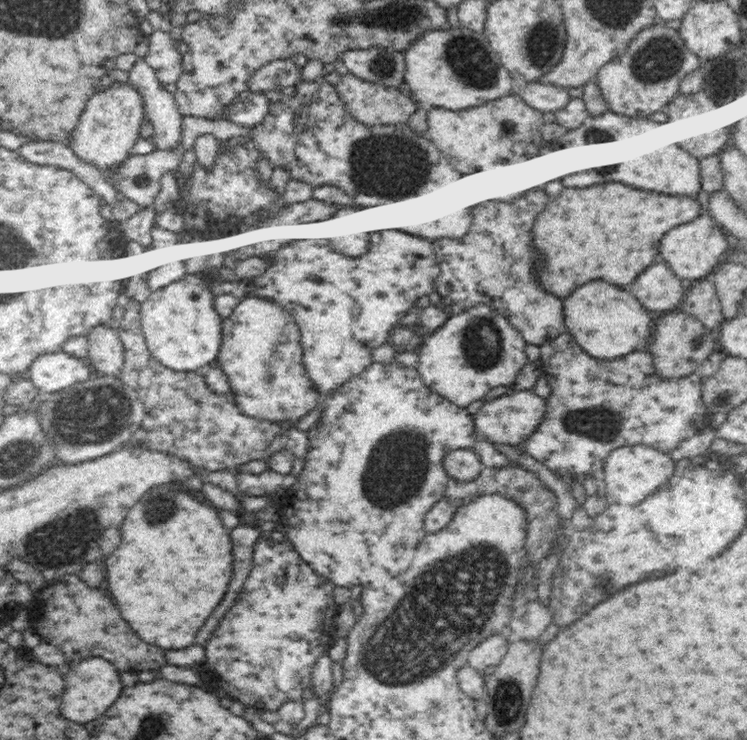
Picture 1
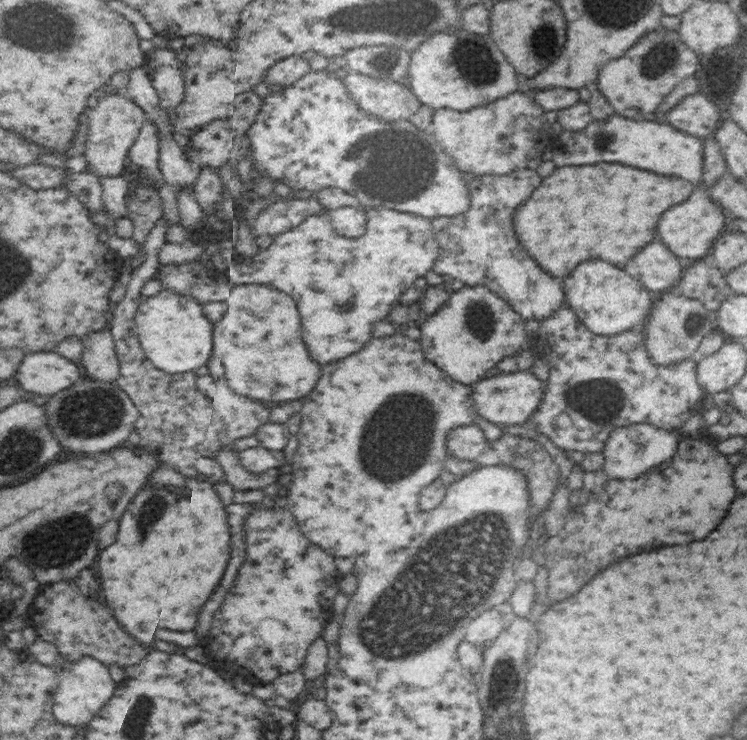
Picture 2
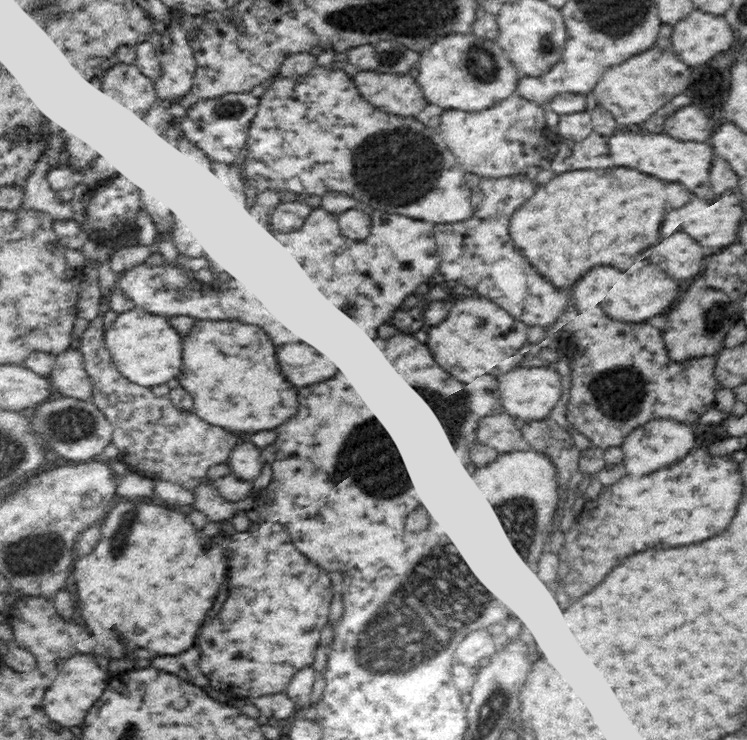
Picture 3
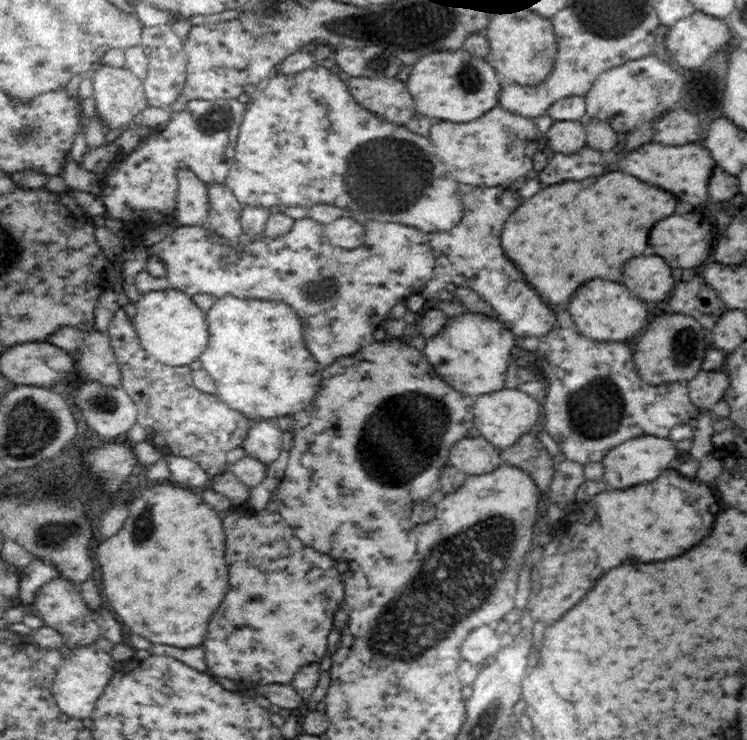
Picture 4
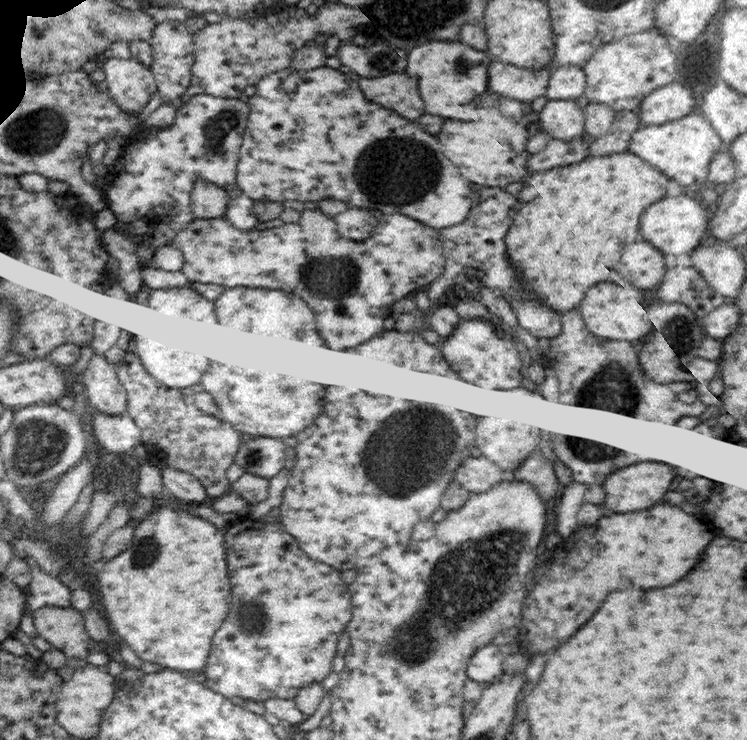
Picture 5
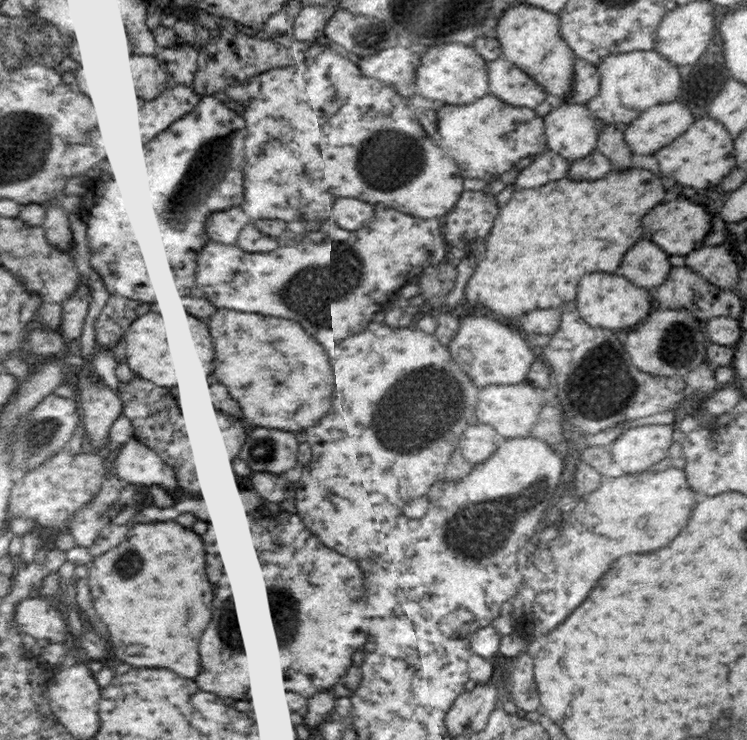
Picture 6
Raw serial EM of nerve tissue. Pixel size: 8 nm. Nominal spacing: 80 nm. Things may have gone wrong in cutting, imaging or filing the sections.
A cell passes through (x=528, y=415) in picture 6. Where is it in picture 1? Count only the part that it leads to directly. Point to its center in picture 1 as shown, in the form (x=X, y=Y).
(x=508, y=420)

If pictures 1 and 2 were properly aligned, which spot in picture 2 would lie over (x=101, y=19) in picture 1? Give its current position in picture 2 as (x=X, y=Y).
(x=101, y=40)

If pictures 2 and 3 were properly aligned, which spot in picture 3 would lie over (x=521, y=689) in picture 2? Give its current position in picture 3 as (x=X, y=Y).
(x=515, y=705)

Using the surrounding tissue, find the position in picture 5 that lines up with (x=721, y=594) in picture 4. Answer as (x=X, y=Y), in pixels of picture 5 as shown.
(x=722, y=620)

